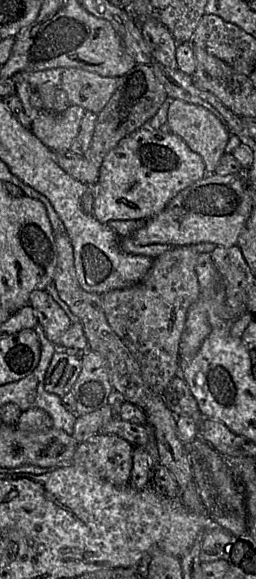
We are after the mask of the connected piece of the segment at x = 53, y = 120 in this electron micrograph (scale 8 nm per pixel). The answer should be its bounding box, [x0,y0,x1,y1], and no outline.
[29,105,86,151]

